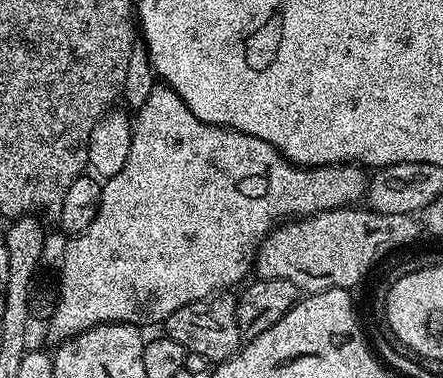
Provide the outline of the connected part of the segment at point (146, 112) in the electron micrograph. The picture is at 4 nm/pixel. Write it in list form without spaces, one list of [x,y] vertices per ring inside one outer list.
[[[159,86],[148,97],[144,100],[144,105],[140,108],[140,113],[134,116],[134,125],[132,126],[132,141],[129,146],[129,154],[126,156],[125,165],[113,176],[103,181],[100,190],[100,205],[98,210],[94,214],[94,218],[90,222],[90,226],[86,226],[86,230],[75,233],[71,237],[72,240],[64,248],[64,257],[60,260],[60,301],[56,304],[56,313],[52,316],[52,321],[48,324],[48,332],[56,339],[56,342],[63,342],[76,336],[80,332],[90,330],[94,326],[99,324],[135,324],[137,326],[145,326],[144,324],[156,324],[159,325],[161,322],[167,320],[170,314],[174,314],[174,310],[178,310],[182,306],[187,304],[199,304],[207,301],[219,288],[228,288],[231,284],[236,284],[244,275],[247,274],[248,268],[250,272],[250,265],[254,260],[254,253],[261,240],[272,231],[273,228],[277,227],[285,218],[299,218],[301,216],[312,216],[316,212],[329,212],[335,208],[347,208],[355,205],[357,202],[363,201],[366,196],[366,172],[363,167],[357,166],[356,164],[323,164],[317,168],[301,168],[298,164],[290,164],[284,159],[284,156],[274,146],[270,146],[270,142],[262,142],[262,138],[254,138],[250,134],[245,132],[235,132],[232,128],[220,128],[217,124],[203,124],[201,120],[194,118],[191,110],[182,102],[178,93],[173,88],[167,86]]]

